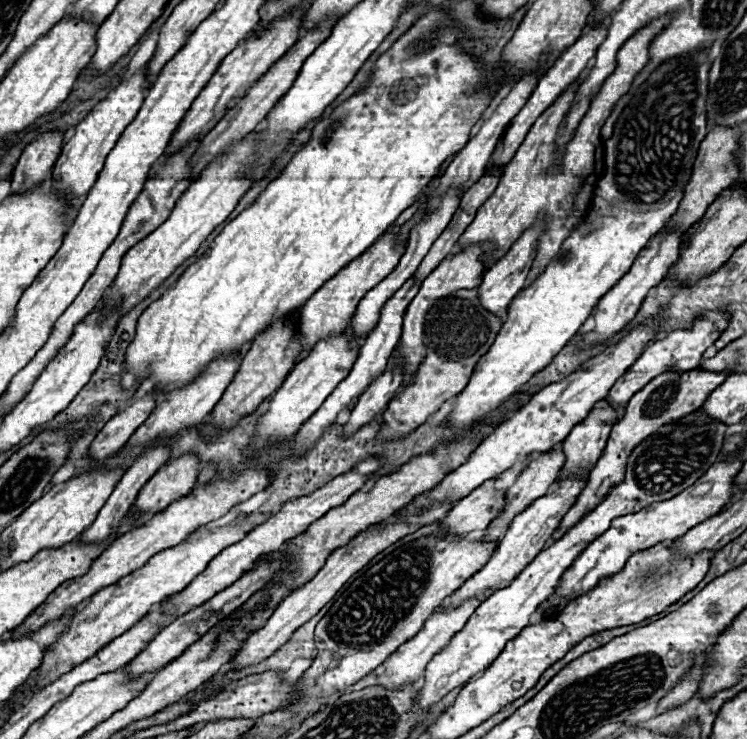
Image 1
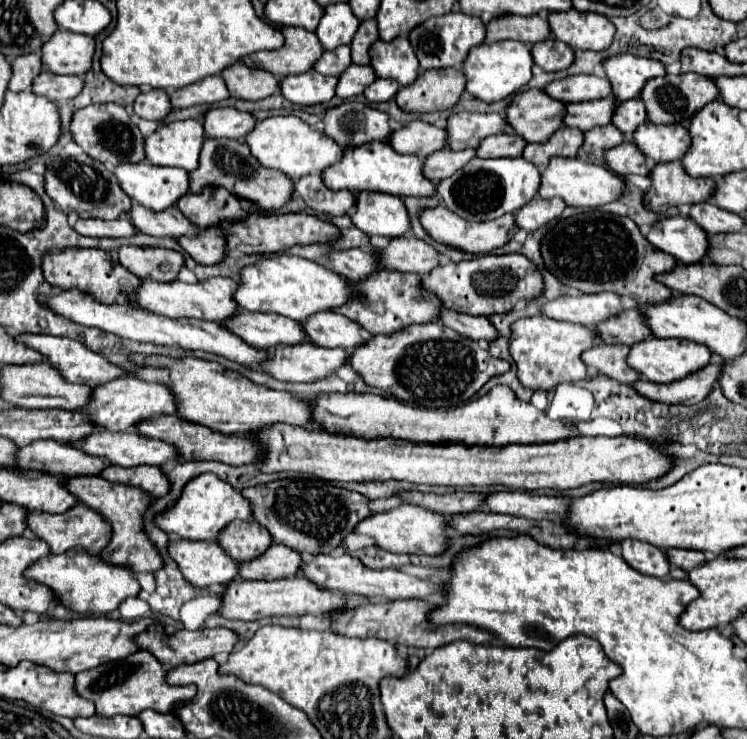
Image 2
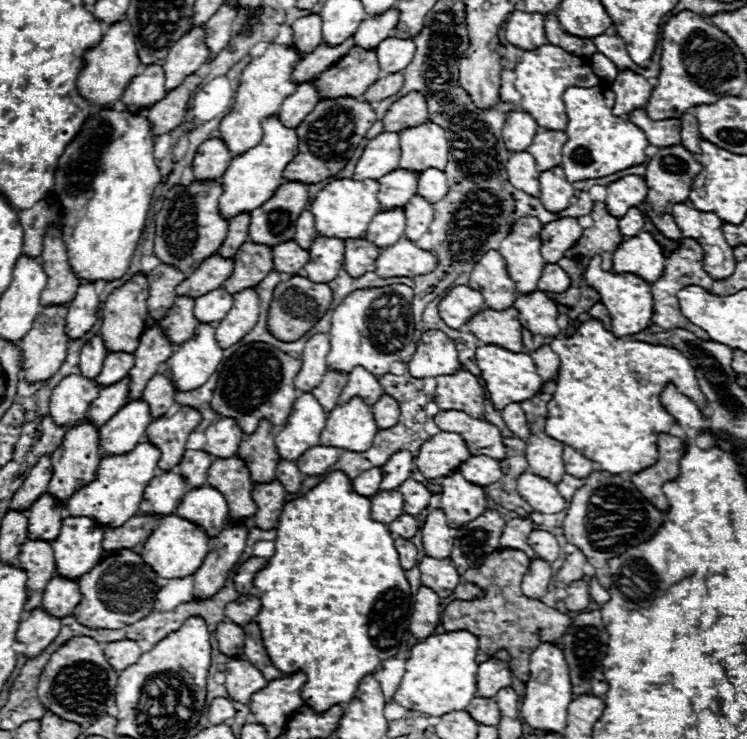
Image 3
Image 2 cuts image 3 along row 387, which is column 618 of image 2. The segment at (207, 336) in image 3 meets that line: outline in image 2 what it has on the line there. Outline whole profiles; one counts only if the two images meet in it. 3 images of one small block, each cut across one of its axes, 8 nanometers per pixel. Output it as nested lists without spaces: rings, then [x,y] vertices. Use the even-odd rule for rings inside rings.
[[[552,158],[550,166],[542,172],[542,186],[538,194],[542,198],[560,196],[568,206],[584,206],[584,208],[600,208],[608,202],[620,200],[626,192],[626,184],[622,176],[608,170],[606,166],[584,164],[578,158]]]

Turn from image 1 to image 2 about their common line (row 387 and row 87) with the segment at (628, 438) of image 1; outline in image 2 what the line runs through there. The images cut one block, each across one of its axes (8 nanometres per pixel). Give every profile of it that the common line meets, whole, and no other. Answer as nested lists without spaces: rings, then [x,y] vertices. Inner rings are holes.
[[[668,74],[662,78],[650,80],[642,90],[642,102],[646,104],[648,120],[652,124],[682,124],[690,120],[696,112],[700,112],[706,104],[716,100],[722,100],[716,82],[700,74],[680,74],[680,76]]]

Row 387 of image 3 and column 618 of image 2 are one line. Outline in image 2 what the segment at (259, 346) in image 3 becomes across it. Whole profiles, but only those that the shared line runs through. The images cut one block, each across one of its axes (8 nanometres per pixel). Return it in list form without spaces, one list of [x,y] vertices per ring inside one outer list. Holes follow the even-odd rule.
[[[586,210],[572,218],[562,218],[544,238],[542,256],[546,268],[566,286],[582,292],[616,292],[630,296],[640,306],[664,304],[672,292],[656,282],[656,274],[674,270],[676,258],[654,248],[628,216],[614,216],[602,210]]]

